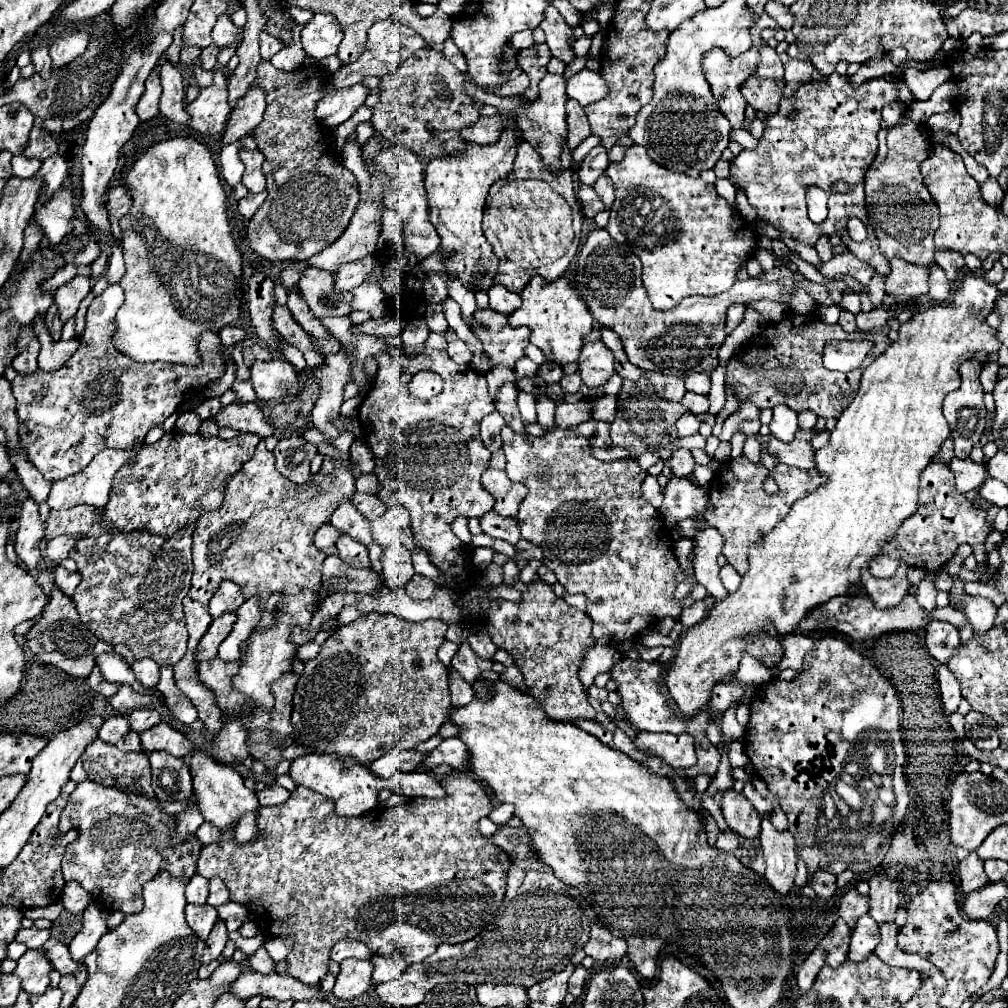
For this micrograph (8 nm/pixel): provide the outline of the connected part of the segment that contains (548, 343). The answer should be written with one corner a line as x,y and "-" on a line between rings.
568,275
558,277
556,281
546,281
542,277
532,277
530,283
520,293
522,307
516,309
510,319
512,325
526,325
530,327
530,343
540,347
550,361
558,365
566,365
570,361
576,361
582,347
582,335
592,331
594,317
588,311
588,305
580,297
578,285

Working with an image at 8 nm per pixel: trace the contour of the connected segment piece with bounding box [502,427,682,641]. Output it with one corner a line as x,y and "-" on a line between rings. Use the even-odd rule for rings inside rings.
510,427
502,429
506,473
512,481
520,481
528,487
528,495
516,515
518,525
524,539
542,547
544,565
554,571
558,583
572,595
586,595
586,613
594,623
592,635
596,639
634,639
642,629
658,623
662,617
680,617
682,613
682,603
674,601
674,571
678,569
678,561
672,551
672,539
656,509
640,495
646,471
642,471
632,459
604,463
594,459
590,453
580,453
580,449
590,447
590,443
570,433
572,431
556,429
546,431
542,437
534,437
516,435

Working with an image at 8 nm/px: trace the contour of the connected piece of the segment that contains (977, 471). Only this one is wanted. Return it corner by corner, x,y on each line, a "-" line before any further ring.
954,457
948,463
948,467
956,477
956,489
960,493
968,493
968,491
978,489
988,477
986,475
986,465
984,463
974,463
970,457
966,457
966,459

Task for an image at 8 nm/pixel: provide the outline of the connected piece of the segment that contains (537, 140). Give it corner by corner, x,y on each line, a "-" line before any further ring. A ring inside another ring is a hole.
548,73
540,81
540,99
536,103
528,103
528,107
520,111
524,115
524,119
520,121
520,131
524,131
522,139
538,147
544,165
552,171
560,169
560,139
566,137
566,101
566,77

